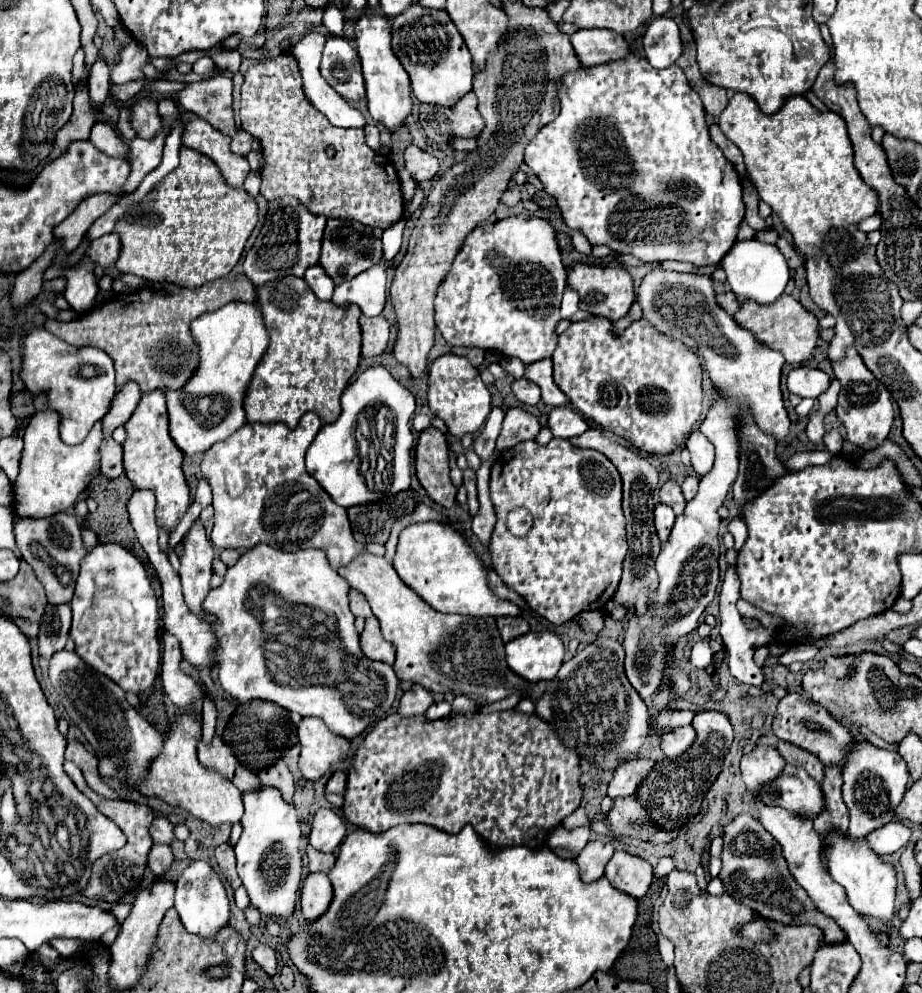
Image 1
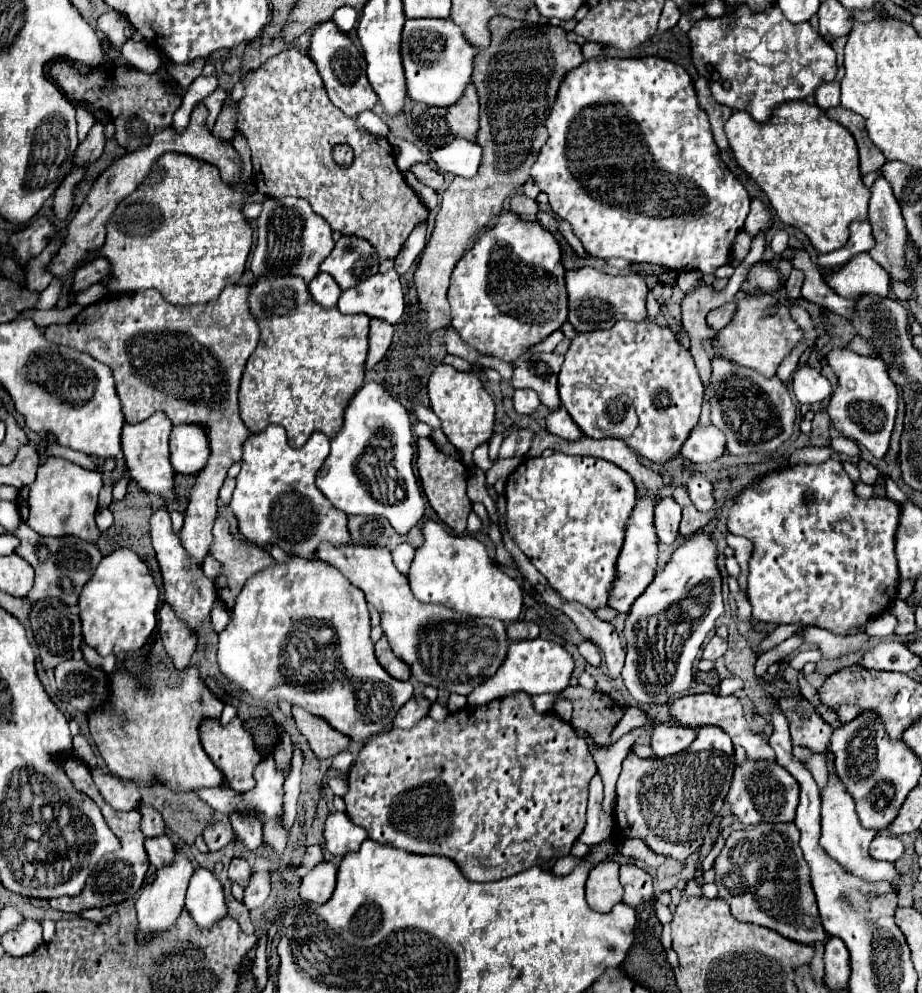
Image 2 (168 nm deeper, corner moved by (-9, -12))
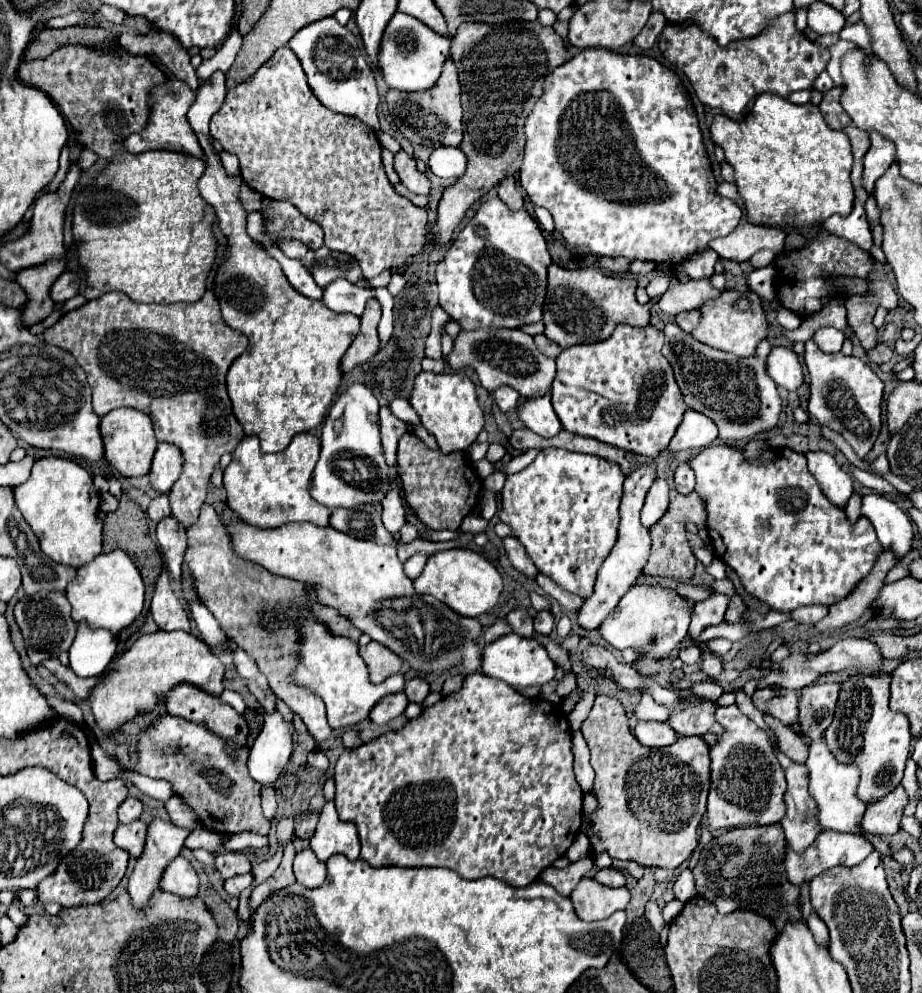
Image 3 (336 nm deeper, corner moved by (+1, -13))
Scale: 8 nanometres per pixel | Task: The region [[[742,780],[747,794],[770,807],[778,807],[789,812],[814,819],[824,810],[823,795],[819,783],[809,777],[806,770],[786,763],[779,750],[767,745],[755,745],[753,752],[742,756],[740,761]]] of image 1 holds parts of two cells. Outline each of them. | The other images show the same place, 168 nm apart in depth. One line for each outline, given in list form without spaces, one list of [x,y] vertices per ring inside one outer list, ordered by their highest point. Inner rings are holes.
[[[755,745],[753,752],[742,756],[740,769],[747,794],[753,795],[761,786],[784,770],[786,761],[779,750],[767,745]]]
[[[786,763],[784,770],[752,795],[753,799],[770,807],[814,819],[824,810],[819,783],[809,777],[806,770]]]

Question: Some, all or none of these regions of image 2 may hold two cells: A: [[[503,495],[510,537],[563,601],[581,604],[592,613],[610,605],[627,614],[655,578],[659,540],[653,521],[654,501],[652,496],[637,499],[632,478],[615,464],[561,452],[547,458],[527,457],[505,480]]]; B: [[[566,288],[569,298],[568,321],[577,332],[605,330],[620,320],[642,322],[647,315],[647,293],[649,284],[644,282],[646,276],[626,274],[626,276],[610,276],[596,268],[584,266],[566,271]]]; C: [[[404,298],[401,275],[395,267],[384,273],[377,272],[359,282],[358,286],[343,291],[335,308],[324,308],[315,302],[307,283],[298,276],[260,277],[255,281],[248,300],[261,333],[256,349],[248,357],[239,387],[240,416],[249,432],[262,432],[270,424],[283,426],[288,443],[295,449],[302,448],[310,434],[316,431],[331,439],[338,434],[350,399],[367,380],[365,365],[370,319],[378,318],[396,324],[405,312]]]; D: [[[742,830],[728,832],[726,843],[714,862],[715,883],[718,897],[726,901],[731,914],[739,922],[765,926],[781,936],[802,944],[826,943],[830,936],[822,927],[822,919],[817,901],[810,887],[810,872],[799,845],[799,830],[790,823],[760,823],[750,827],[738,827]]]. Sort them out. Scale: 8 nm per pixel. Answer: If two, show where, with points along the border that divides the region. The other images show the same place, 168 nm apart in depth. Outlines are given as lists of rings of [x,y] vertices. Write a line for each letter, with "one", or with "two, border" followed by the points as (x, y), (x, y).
A: two, border (637, 499), (626, 523), (621, 549), (615, 562), (616, 577), (609, 589), (608, 604)
B: one
C: two, border (335, 308), (346, 314), (362, 312), (371, 318)
D: one

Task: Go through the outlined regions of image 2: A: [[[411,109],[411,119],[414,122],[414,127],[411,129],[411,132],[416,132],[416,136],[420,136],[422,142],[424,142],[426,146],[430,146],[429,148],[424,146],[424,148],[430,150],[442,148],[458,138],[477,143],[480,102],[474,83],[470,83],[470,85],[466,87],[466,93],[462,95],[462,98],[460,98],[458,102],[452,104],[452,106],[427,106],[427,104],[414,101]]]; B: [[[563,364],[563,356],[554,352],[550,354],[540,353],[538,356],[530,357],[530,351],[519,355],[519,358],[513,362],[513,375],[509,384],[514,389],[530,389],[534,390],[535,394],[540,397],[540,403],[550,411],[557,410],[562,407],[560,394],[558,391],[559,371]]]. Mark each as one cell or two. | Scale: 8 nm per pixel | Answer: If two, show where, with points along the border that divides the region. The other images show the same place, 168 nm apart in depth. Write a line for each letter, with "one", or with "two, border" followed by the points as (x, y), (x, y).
A: one
B: one

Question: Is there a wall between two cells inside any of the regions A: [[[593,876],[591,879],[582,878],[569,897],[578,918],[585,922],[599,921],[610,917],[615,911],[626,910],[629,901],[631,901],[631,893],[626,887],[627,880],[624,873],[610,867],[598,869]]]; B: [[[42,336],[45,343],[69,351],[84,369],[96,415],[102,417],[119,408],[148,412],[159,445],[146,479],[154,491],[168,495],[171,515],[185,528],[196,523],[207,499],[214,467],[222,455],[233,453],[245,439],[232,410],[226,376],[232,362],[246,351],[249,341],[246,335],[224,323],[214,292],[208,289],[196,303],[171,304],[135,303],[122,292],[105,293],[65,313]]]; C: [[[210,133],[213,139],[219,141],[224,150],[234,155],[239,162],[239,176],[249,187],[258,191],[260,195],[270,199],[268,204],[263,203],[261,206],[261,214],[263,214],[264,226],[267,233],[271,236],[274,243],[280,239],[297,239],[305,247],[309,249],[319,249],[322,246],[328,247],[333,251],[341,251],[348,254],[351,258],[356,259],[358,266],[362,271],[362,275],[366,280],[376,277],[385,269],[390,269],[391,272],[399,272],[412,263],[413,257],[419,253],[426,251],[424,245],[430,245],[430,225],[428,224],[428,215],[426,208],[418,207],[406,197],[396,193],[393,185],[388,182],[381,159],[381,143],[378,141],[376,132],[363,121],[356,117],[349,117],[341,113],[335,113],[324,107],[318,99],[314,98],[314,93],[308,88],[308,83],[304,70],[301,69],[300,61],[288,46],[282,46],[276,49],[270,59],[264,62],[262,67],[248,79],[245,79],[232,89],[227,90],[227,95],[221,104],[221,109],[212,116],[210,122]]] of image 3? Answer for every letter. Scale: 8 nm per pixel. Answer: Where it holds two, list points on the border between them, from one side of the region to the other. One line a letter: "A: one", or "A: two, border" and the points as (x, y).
A: two, border (593, 878), (608, 886), (625, 886)
B: two, border (159, 442), (169, 442), (173, 445), (179, 451), (181, 459), (179, 474), (167, 494)
C: two, border (270, 201), (272, 199), (286, 200), (302, 214), (317, 222), (324, 233), (323, 245)

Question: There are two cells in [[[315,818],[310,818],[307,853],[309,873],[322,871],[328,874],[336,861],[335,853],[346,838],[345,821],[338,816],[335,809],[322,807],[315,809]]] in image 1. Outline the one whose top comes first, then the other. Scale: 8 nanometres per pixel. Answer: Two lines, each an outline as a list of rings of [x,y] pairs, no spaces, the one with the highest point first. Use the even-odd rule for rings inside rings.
[[[329,807],[315,809],[313,813],[316,814],[315,818],[310,818],[311,830],[308,835],[310,846],[313,846],[320,853],[335,854],[347,835],[344,819],[338,816],[335,809]]]
[[[307,843],[306,846],[305,852],[307,853],[306,856],[309,860],[307,864],[309,873],[312,873],[313,871],[322,871],[323,873],[328,874],[336,861],[336,855],[317,852],[313,846],[310,846],[310,843]]]

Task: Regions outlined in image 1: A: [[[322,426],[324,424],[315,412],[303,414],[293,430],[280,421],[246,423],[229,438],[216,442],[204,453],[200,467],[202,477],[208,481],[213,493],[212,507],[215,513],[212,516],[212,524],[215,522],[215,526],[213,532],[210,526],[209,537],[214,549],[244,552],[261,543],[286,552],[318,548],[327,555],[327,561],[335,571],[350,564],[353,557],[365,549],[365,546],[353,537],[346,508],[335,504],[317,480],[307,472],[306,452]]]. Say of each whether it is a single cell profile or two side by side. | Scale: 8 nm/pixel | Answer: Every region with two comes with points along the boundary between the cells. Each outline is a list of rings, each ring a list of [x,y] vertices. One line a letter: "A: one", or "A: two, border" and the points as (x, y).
A: one

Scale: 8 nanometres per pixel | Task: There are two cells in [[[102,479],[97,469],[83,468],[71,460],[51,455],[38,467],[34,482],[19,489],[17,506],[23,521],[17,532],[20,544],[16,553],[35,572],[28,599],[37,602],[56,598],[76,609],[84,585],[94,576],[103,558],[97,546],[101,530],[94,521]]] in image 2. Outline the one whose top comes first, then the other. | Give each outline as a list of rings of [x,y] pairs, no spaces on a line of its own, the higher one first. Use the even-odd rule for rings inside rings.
[[[51,455],[37,469],[32,484],[19,489],[17,506],[23,521],[37,534],[50,537],[78,537],[97,543],[101,530],[96,525],[98,493],[102,489],[102,474],[97,469],[83,468],[71,460]]]
[[[25,521],[19,523],[17,536],[20,544],[16,548],[16,553],[24,558],[35,572],[34,585],[28,592],[28,599],[37,602],[56,598],[64,602],[67,607],[76,609],[84,585],[94,576],[94,571],[103,558],[97,543],[82,541],[82,538],[71,536],[42,536],[30,529]]]

